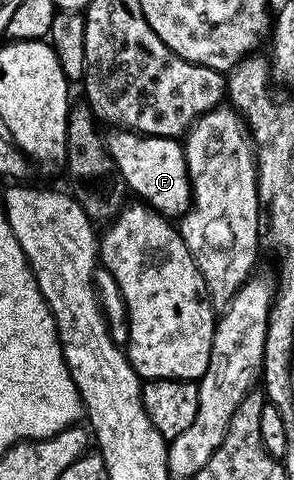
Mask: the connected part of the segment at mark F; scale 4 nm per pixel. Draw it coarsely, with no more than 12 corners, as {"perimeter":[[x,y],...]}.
{"perimeter":[[115,129],[135,199],[171,220],[192,205],[183,143]]}

